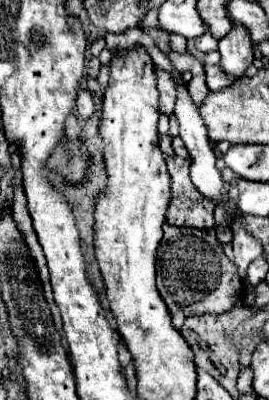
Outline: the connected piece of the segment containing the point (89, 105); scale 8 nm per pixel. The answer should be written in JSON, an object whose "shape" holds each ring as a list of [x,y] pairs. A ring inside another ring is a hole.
{"shape":[[[81,89],[79,97],[77,97],[77,113],[79,117],[91,117],[95,113],[95,101],[89,89]]]}

